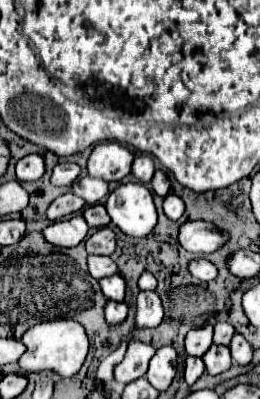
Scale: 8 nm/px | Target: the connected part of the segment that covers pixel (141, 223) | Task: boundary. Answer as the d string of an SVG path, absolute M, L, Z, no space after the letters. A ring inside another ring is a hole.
M128 182L118 186L106 200L106 210L124 234L144 238L156 226L156 206L152 192L140 182Z

